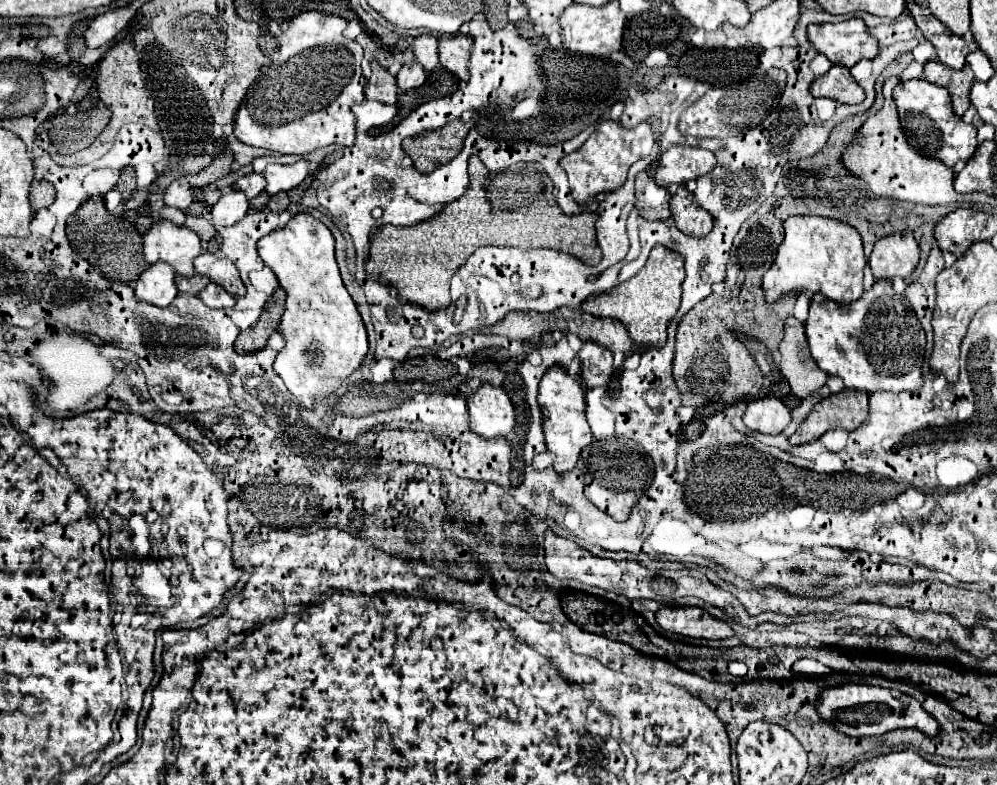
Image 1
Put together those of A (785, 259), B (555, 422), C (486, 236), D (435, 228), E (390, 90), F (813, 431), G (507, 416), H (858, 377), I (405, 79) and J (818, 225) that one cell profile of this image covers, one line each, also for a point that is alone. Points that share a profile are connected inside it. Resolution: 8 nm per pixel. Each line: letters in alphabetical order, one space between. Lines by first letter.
A J
B
C D
E
F
G
H
I

